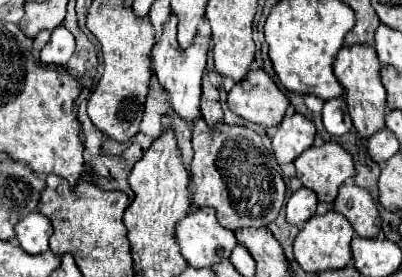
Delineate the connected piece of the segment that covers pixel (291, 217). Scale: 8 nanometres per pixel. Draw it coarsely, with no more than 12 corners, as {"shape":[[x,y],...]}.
{"shape":[[300,187],[286,205],[290,225],[316,213],[316,193]]}

